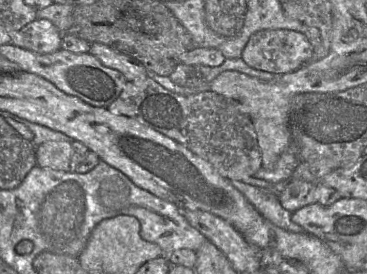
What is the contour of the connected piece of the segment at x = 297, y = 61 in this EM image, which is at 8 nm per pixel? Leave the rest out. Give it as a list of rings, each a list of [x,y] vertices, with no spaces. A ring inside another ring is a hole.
[[[266,29],[252,34],[241,58],[250,67],[274,74],[285,74],[307,64],[314,47],[302,32]]]

